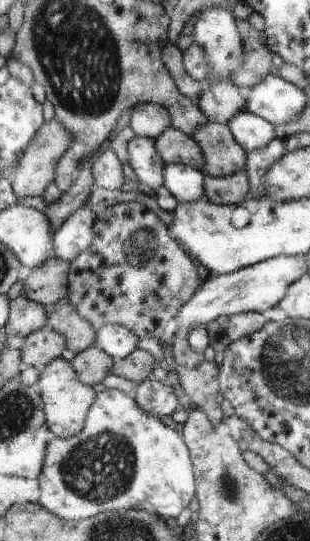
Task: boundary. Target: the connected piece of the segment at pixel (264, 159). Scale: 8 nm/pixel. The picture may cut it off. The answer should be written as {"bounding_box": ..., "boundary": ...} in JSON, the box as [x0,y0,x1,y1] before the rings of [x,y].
{"bounding_box":[246,138,287,199],"boundary":[[[277,138],[261,150],[246,151],[246,170],[250,184],[250,194],[252,194],[251,198],[263,199],[263,196],[261,196],[263,194],[263,176],[286,152],[287,148],[285,148],[284,140]]]}

